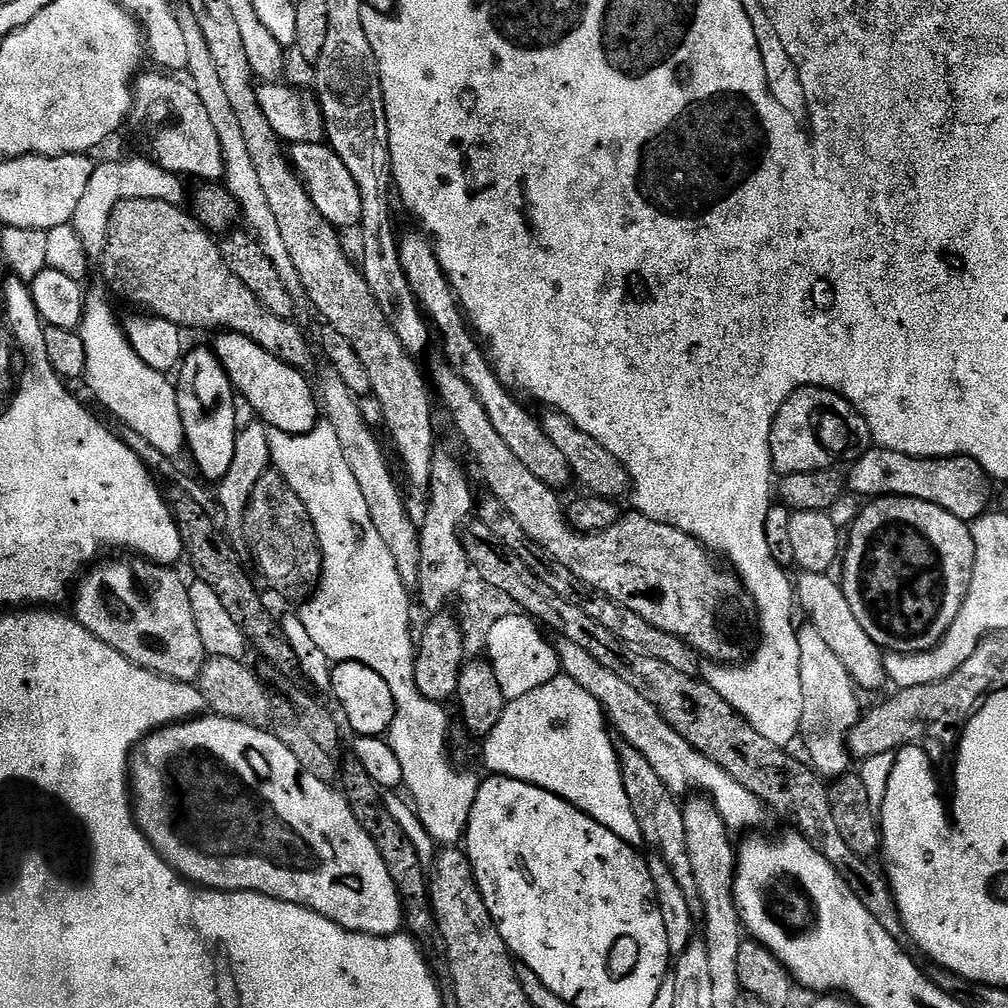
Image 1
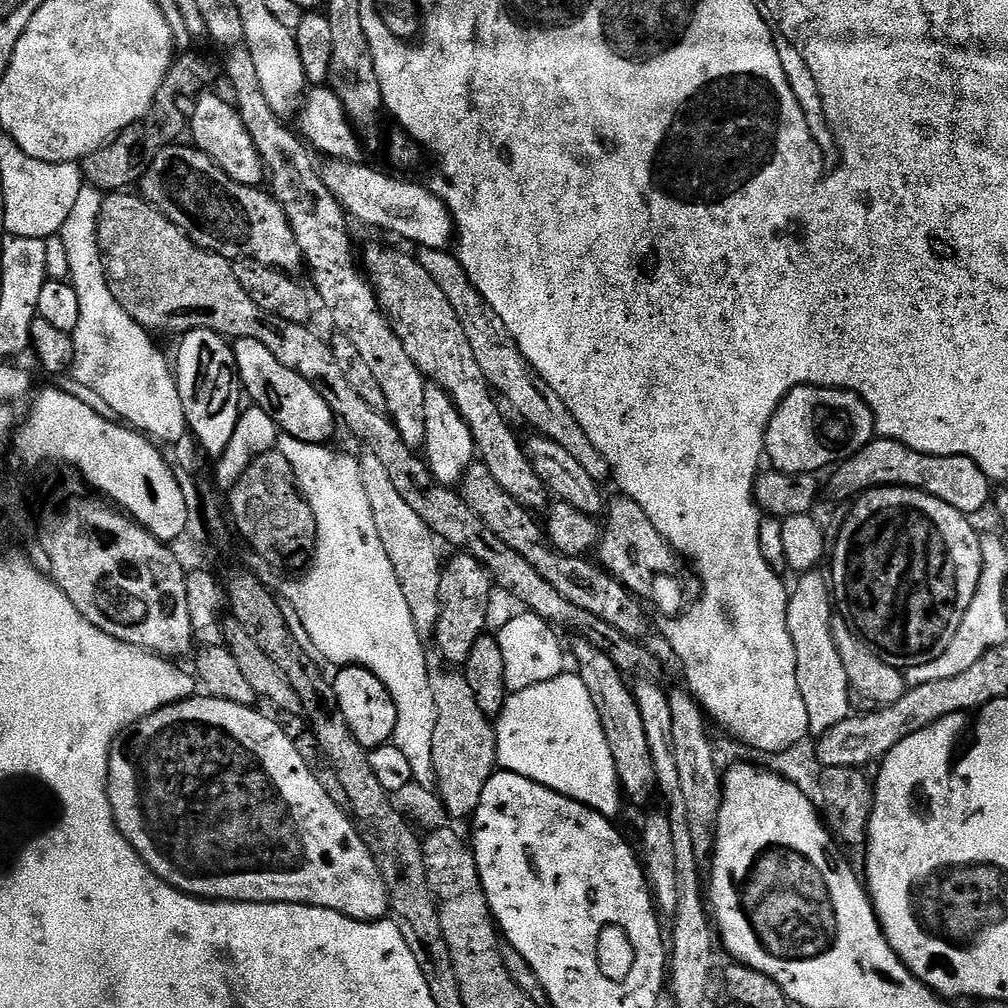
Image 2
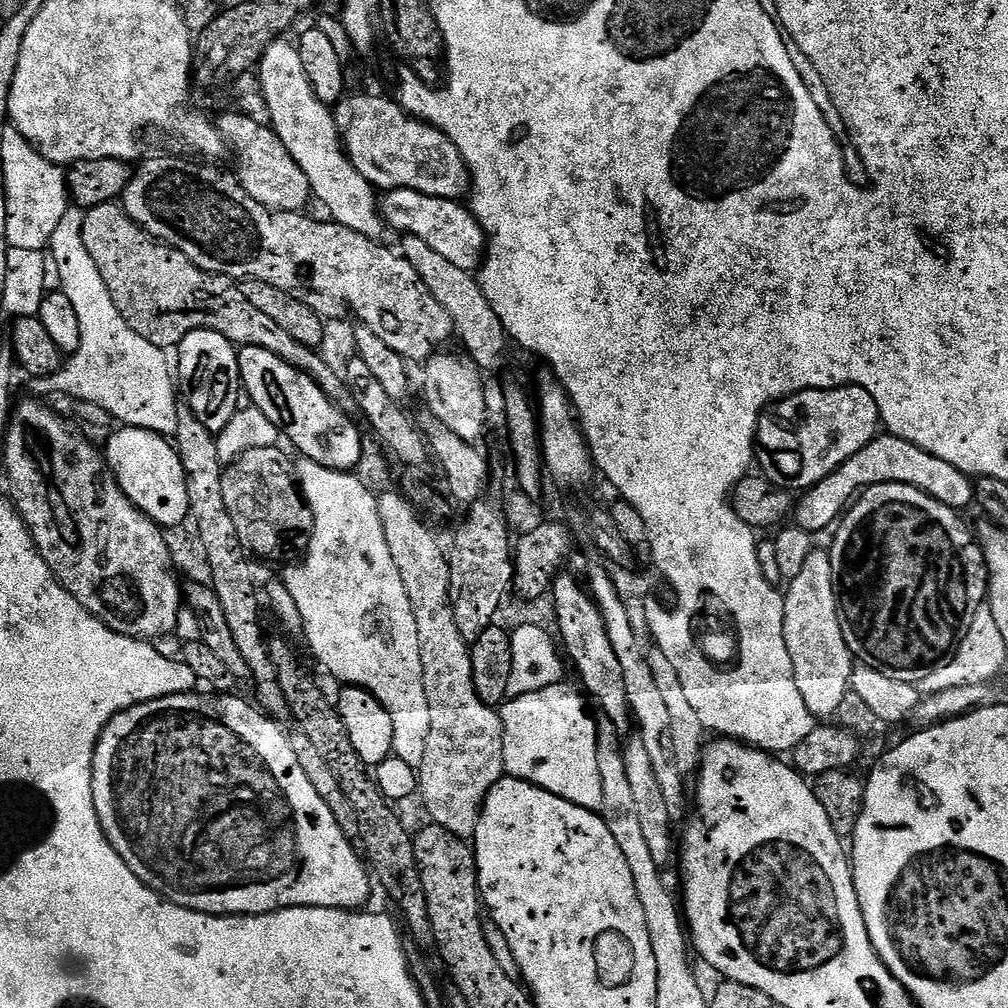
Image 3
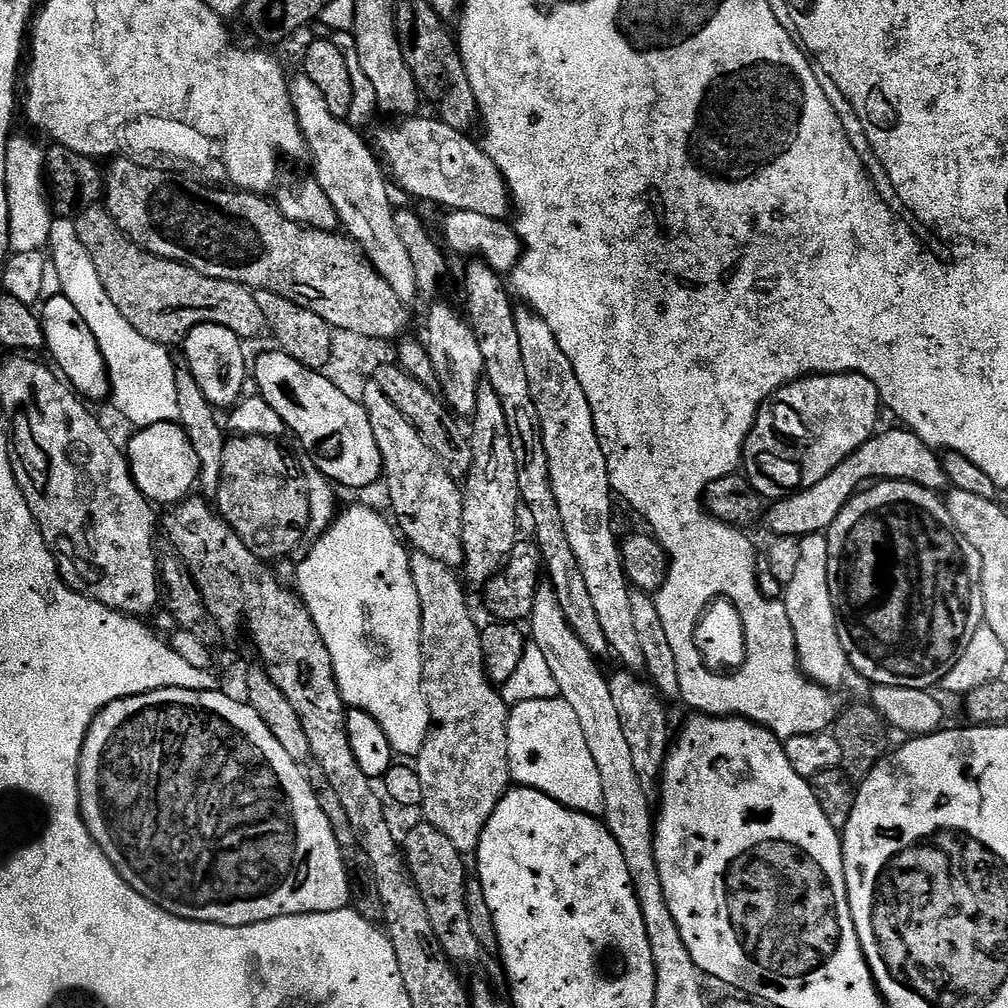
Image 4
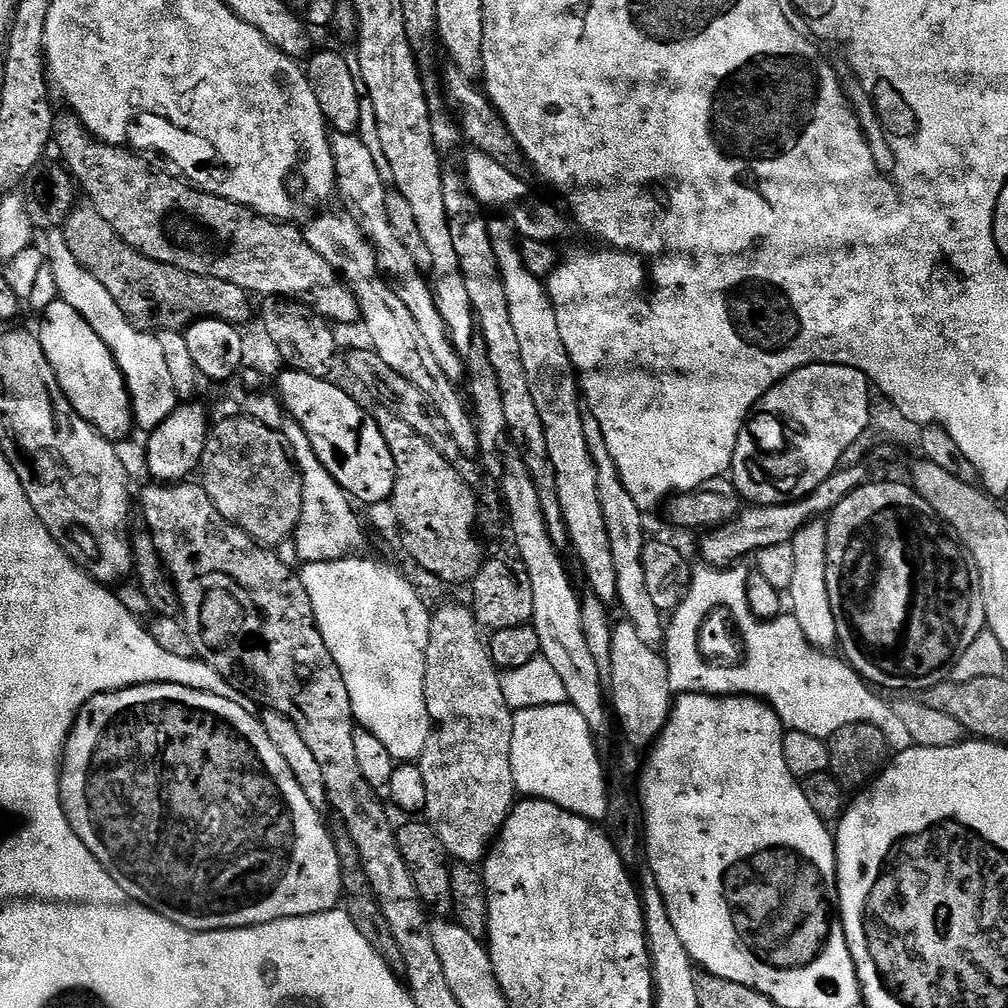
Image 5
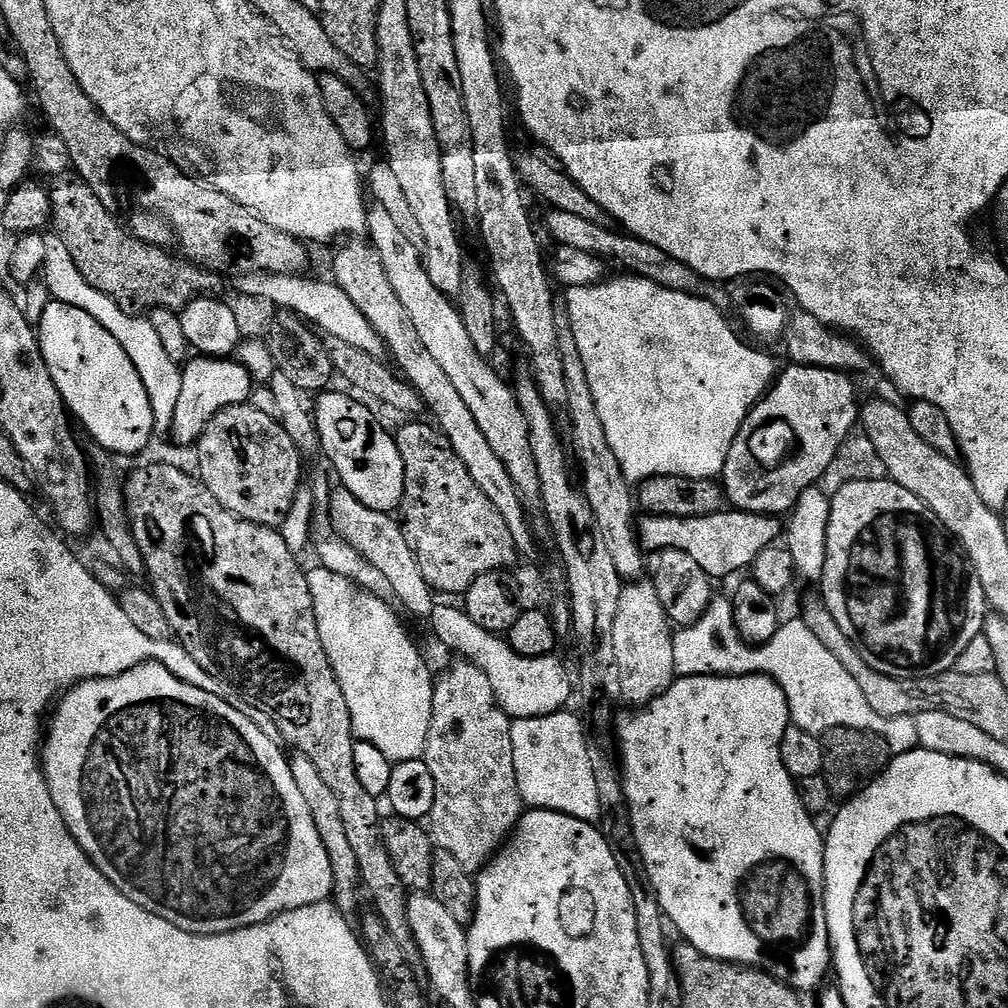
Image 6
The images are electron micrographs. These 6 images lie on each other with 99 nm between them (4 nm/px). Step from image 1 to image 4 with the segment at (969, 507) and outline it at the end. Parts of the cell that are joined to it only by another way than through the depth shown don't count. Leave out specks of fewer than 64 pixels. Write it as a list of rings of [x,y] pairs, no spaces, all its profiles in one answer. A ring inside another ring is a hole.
[[[895,427],[889,432],[880,430],[873,434],[865,444],[858,446],[858,450],[854,450],[854,454],[850,454],[841,464],[834,466],[834,470],[830,470],[830,474],[822,478],[822,482],[801,492],[795,492],[792,496],[783,496],[780,500],[771,501],[766,508],[766,524],[768,520],[771,535],[799,538],[819,532],[827,533],[858,489],[869,482],[905,480],[907,484],[917,484],[928,492],[943,493],[949,487],[949,483],[944,461],[938,455],[937,449],[922,442],[918,434],[909,432],[907,428]]]

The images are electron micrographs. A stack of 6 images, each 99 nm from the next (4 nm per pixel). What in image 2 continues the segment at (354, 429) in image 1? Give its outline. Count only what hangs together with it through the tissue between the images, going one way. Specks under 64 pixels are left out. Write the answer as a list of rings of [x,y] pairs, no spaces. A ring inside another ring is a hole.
[[[365,451],[359,457],[362,487],[366,489],[366,498],[370,501],[370,510],[374,513],[374,527],[378,529],[378,538],[382,538],[382,547],[394,566],[394,574],[398,578],[398,586],[402,586],[402,594],[406,597],[406,606],[410,606],[410,618],[414,618],[414,626],[421,638],[433,635],[440,618],[440,573],[442,559],[436,549],[437,537],[414,514],[412,507],[406,503],[394,487],[388,471],[382,462],[374,458],[374,454]]]

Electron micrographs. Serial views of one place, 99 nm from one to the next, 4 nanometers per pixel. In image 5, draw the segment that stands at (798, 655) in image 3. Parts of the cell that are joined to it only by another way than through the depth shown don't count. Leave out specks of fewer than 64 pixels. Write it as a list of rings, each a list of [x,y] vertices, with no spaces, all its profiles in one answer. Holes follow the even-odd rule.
[[[823,519],[809,521],[794,534],[794,578],[786,593],[787,603],[792,603],[790,614],[802,626],[808,643],[816,650],[832,650],[837,647],[834,610],[830,606],[830,590],[826,586],[826,558],[828,557],[828,526]]]

